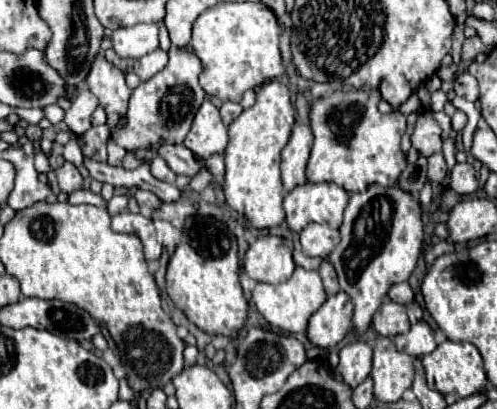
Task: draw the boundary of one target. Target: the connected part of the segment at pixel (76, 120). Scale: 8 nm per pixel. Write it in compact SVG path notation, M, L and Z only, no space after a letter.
M82 89L71 101L71 107L66 111L66 117L64 117L64 123L76 135L88 131L90 129L90 117L92 117L98 104L98 99L88 89Z

